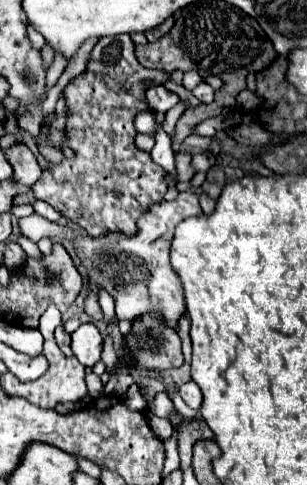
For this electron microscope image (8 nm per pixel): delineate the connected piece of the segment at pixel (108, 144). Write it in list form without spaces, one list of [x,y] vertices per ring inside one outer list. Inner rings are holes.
[[[129,34],[101,38],[91,52],[87,72],[77,76],[65,88],[69,106],[67,134],[69,148],[75,150],[75,160],[49,164],[51,170],[41,174],[33,184],[37,200],[57,208],[65,218],[83,226],[89,236],[105,234],[137,234],[137,220],[149,210],[149,204],[163,202],[167,184],[161,166],[157,166],[149,152],[135,148],[133,118],[137,112],[147,110],[145,82],[163,84],[169,74],[145,70],[135,58],[135,44]]]

